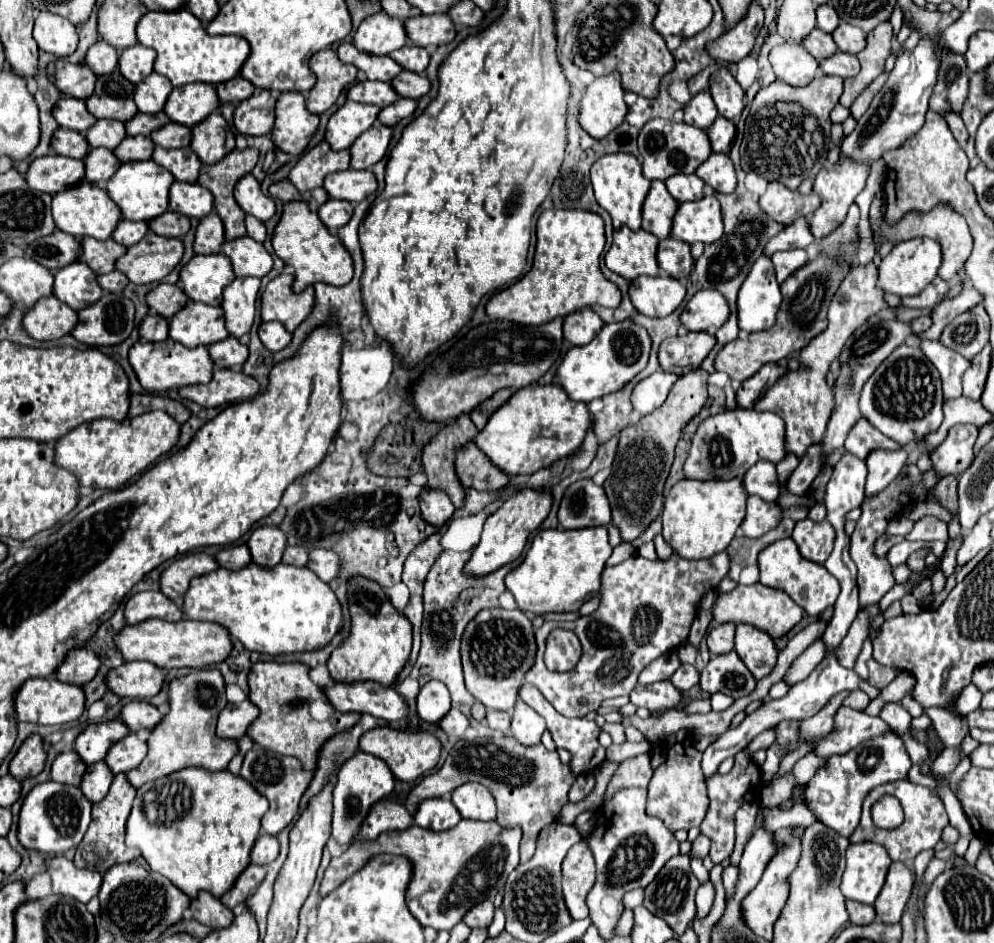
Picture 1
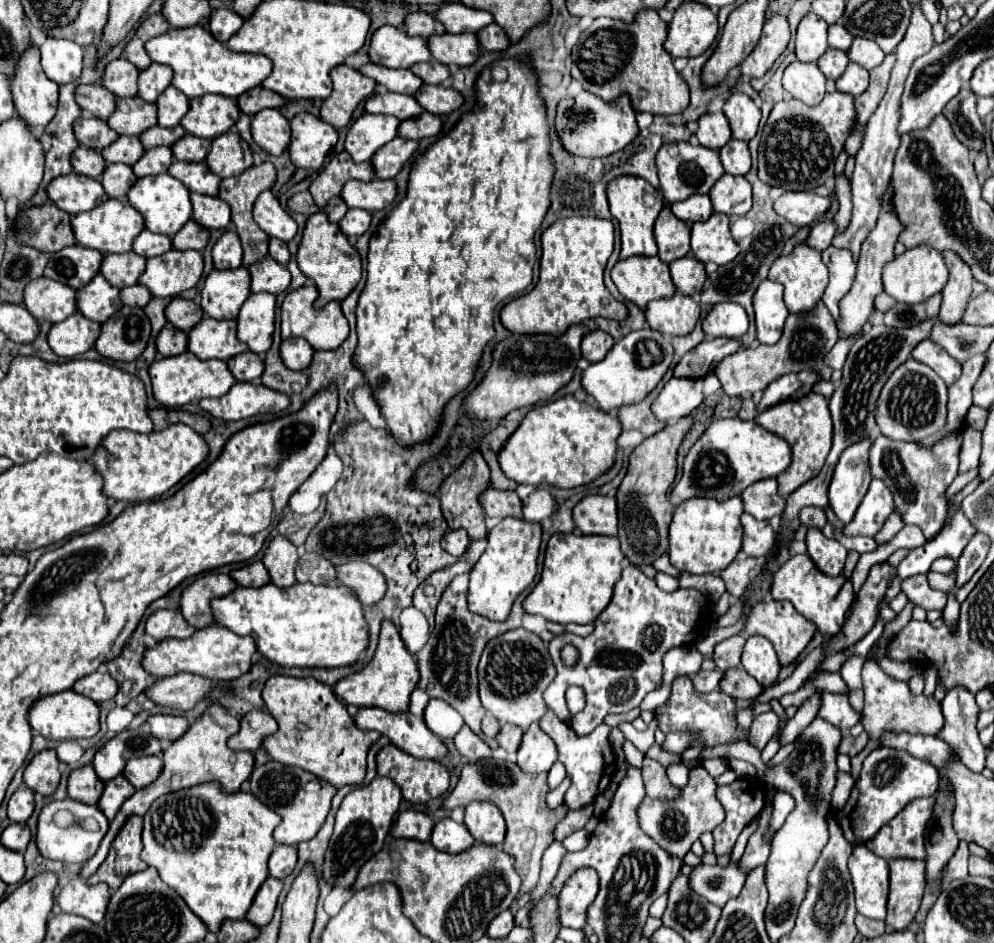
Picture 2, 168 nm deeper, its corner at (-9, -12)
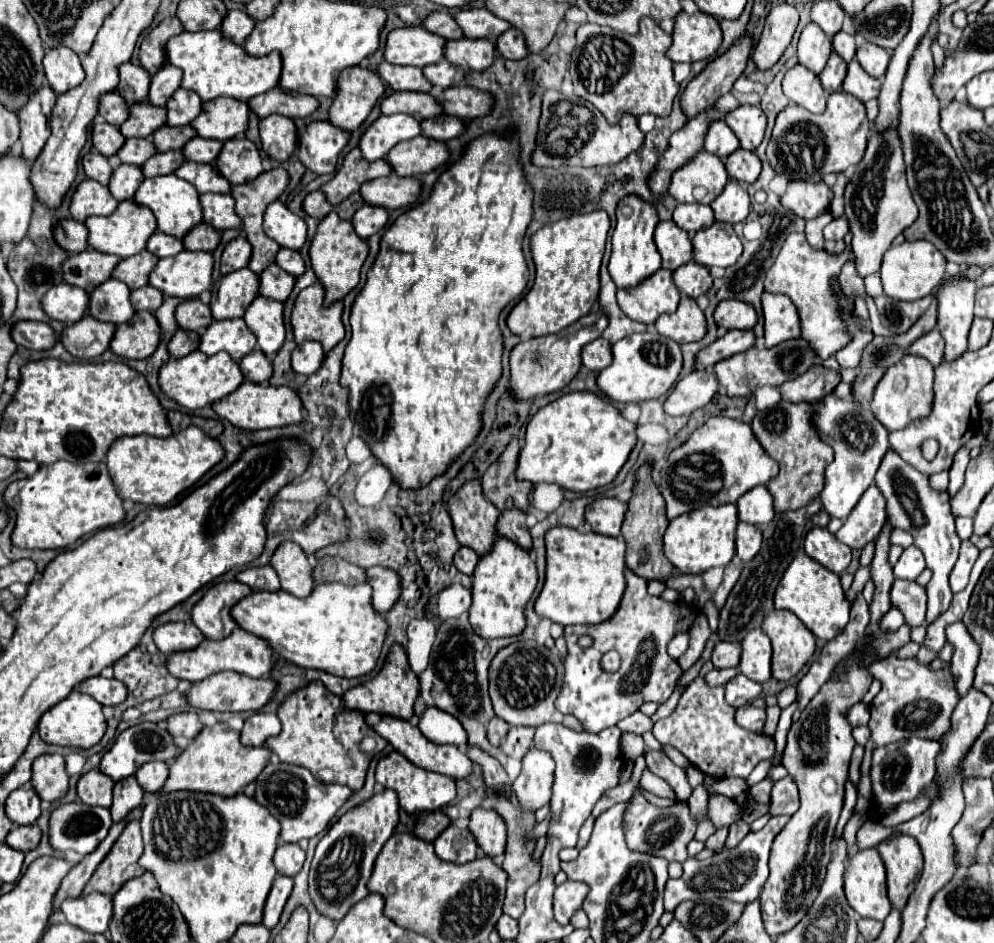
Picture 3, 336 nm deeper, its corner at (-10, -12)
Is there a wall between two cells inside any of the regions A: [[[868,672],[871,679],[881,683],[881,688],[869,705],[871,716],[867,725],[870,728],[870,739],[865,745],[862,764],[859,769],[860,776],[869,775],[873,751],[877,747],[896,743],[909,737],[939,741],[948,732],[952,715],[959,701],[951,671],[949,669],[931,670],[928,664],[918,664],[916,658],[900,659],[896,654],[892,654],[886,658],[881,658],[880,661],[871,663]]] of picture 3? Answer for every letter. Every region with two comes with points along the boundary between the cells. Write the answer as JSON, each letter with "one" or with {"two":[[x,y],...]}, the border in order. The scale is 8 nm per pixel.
{"A":"one"}

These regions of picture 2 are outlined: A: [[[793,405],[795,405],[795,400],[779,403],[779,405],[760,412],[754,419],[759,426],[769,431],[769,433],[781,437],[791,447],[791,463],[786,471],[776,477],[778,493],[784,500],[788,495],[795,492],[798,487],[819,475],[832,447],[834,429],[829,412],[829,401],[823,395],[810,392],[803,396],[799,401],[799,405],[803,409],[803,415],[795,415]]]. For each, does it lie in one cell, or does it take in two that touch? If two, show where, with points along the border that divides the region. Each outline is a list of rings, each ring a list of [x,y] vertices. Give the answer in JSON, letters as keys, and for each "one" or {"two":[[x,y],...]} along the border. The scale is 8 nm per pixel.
{"A":"one"}

